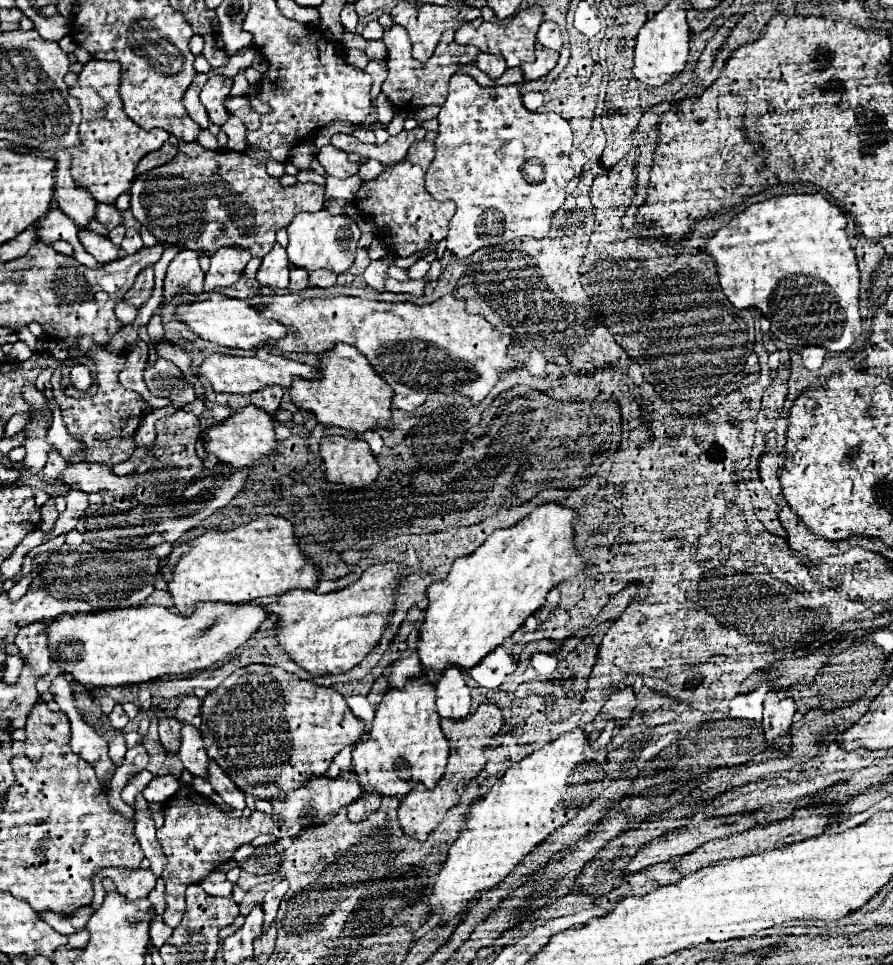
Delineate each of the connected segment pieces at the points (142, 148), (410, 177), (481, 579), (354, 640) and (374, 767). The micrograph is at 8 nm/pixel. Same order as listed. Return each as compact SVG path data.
M89 60L75 86L69 88L69 94L79 98L79 106L83 112L83 120L79 124L81 148L73 150L73 166L71 174L75 186L85 188L93 194L97 202L115 204L115 200L131 190L135 182L135 168L143 156L155 152L169 138L165 130L143 130L133 120L127 118L121 98L119 98L119 78L121 66L119 62L105 60Z
M417 142L409 148L407 156L393 164L389 170L385 170L381 176L377 176L375 180L363 182L357 196L353 198L353 204L357 208L357 212L361 216L369 216L375 222L377 228L377 236L383 240L383 244L395 252L397 256L413 256L413 254L421 254L427 256L427 248L441 242L447 236L447 228L449 228L449 220L455 214L455 206L453 202L443 202L439 204L427 190L425 190L425 172L431 164L431 160L435 158L435 142Z
M557 504L539 506L519 524L503 530L495 530L471 556L455 560L447 580L435 582L427 588L429 606L425 610L425 620L419 628L419 662L423 672L433 672L441 676L447 666L473 668L489 652L501 646L523 622L543 608L545 596L559 582L575 576L585 568L581 556L577 556L575 536L573 536L575 514L573 510Z
M387 562L367 568L355 584L331 594L311 590L283 592L265 610L277 616L277 642L299 668L313 676L343 674L379 644L395 612L395 590L405 576L409 576L409 566Z
M423 674L409 680L401 690L385 692L377 706L369 740L353 746L353 772L361 788L367 794L377 792L379 796L397 798L407 796L415 784L423 784L429 790L435 788L445 774L449 758L449 742L441 732L439 720L435 688Z

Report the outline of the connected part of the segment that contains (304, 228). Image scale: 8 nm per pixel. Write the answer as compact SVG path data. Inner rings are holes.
M325 208L319 210L317 214L309 214L309 212L297 214L289 224L287 234L289 234L287 256L293 266L305 268L307 272L325 268L325 270L333 270L335 274L343 274L349 270L349 266L355 260L357 240L361 236L355 220L351 220L349 216L331 216Z

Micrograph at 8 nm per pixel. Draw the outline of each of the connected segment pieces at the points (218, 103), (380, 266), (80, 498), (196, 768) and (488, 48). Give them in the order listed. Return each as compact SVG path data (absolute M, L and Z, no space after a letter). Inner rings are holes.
M211 72L205 88L201 90L201 104L205 106L205 110L207 110L207 114L209 114L209 120L211 120L213 124L217 124L217 126L225 124L227 118L229 118L229 112L225 110L223 102L225 102L225 98L229 96L231 84L233 84L231 78L225 78L225 76L221 76L221 74Z
M373 260L373 262L367 266L365 274L363 274L367 286L371 286L371 288L383 292L383 290L385 290L387 268L389 268L389 260Z
M71 486L67 494L67 502L69 502L69 514L73 514L73 518L81 518L83 512L89 508L87 494L79 486Z
M181 724L181 750L179 750L179 758L185 766L185 770L189 770L193 776L199 776L199 778L205 778L209 776L209 770L207 770L207 764L209 764L209 758L205 754L205 748L203 748L203 738L199 734L197 728L193 728L191 724Z
M531 6L531 8L515 14L515 18L511 18L507 24L483 22L479 28L473 28L471 24L461 26L461 30L455 32L455 42L463 44L463 46L475 46L487 54L501 54L507 62L507 68L513 68L513 66L521 66L523 62L533 62L535 40L537 40L535 36L537 36L541 22L543 22L543 10L539 6Z

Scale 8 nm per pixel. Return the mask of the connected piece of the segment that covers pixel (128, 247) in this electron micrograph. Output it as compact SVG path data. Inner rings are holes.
M129 228L127 234L125 234L125 238L123 238L123 242L121 242L121 248L123 248L125 254L135 254L135 252L139 252L139 250L143 248L143 240L141 240L139 232L133 230L133 228Z

